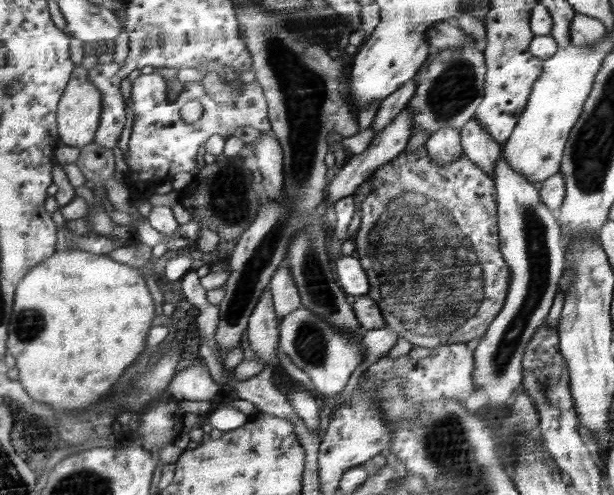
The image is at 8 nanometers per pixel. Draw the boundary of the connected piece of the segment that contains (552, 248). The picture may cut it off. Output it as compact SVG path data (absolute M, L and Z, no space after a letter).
M502 155L494 169L494 182L500 250L511 270L511 283L501 311L474 351L474 378L477 388L483 389L489 397L487 406L501 411L507 407L513 391L522 385L525 375L522 359L526 347L549 315L566 257L563 257L563 249L559 249L561 230L553 211L543 203L541 193L533 183L511 168Z

